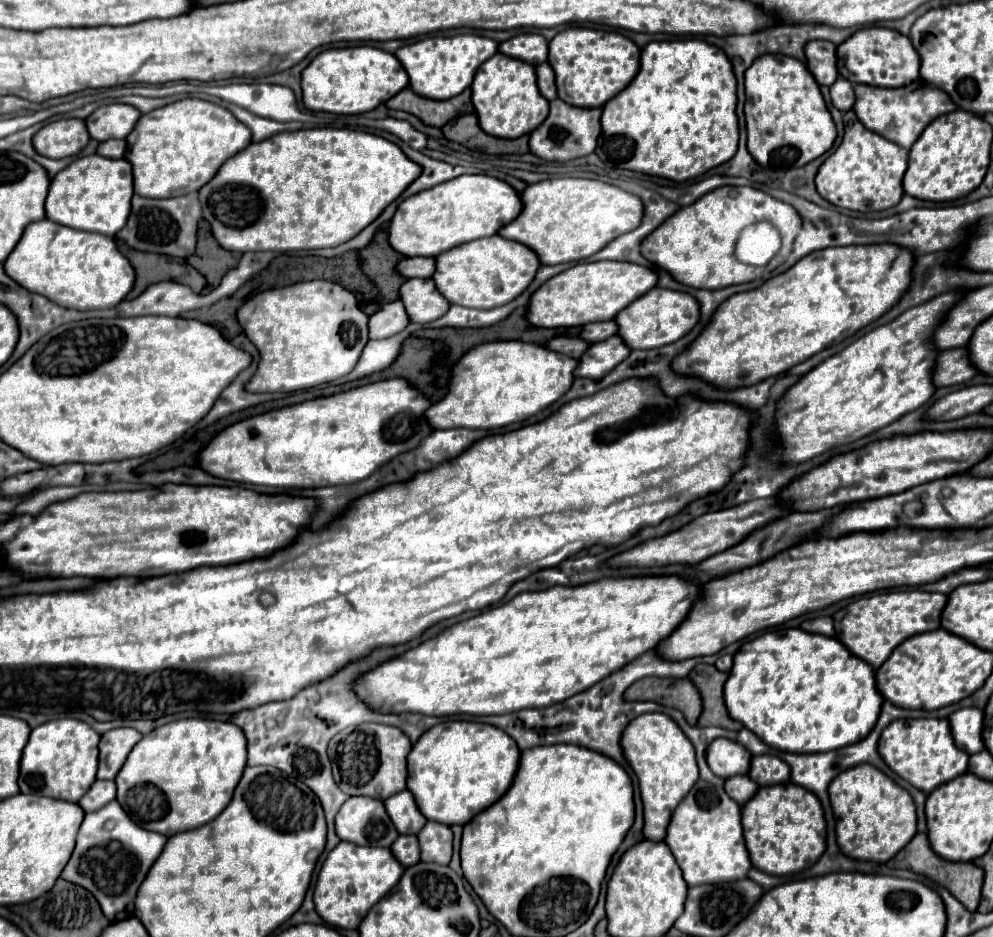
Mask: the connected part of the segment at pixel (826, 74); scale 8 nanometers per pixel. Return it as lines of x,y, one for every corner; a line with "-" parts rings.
812,40
806,44
806,58
808,68
818,80
818,84
832,86
838,78
836,68
836,44
828,40

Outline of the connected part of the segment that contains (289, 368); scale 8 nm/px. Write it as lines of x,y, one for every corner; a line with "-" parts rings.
328,280
298,282
258,292
238,308
236,318
248,340
260,352
258,370
246,384
248,392
294,392
336,380
356,366
358,356
368,342
368,316
358,308
354,294

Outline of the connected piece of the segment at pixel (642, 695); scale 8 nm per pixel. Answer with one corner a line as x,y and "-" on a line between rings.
644,678
626,690
626,700
652,700
680,710
688,724
696,724
702,714
702,698
690,678

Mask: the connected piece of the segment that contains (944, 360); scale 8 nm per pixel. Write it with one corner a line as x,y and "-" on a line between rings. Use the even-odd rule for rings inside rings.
966,348
944,350
940,352
940,356
936,356
936,372
932,374
932,382
936,384
936,388
964,384
972,376
976,376
976,370
970,364

